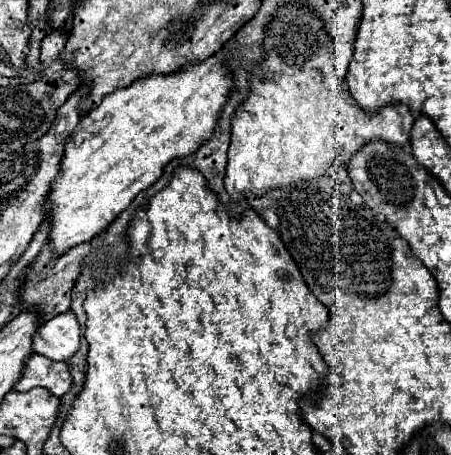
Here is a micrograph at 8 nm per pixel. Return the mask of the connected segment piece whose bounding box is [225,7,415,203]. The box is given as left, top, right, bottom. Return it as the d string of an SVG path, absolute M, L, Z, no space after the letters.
M281 7L267 31L263 47L267 57L259 67L261 71L257 71L251 79L253 91L235 111L231 121L233 129L225 175L225 189L231 195L231 201L239 203L249 197L261 197L263 193L283 189L299 181L317 181L321 175L327 175L333 165L347 165L347 161L357 155L361 145L369 141L385 141L399 147L409 145L409 133L415 123L413 113L405 105L387 105L377 115L363 113L363 109L349 95L345 83L337 79L329 35L325 35L321 21L313 13L297 7Z

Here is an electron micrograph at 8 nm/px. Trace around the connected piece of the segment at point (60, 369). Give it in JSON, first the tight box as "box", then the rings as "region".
{"box":[13,353,73,397],"region":[[[35,353],[25,363],[25,373],[13,389],[15,391],[31,391],[33,387],[45,387],[55,397],[63,397],[71,385],[73,385],[73,381],[71,381],[67,363],[51,361],[51,359]]]}

